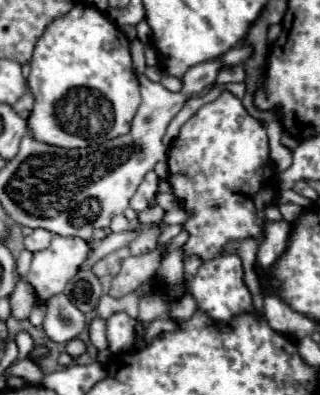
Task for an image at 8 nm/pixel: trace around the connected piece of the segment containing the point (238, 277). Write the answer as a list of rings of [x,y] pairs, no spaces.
[[[221,256],[217,260],[203,262],[195,274],[195,280],[191,282],[191,294],[201,310],[205,310],[211,318],[223,322],[253,308],[251,294],[243,284],[243,268],[239,256]]]

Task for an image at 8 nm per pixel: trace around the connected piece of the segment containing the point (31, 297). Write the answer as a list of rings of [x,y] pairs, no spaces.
[[[19,280],[17,282],[17,288],[15,288],[15,292],[11,294],[11,316],[15,318],[15,320],[25,320],[25,318],[29,318],[29,314],[31,314],[31,308],[35,306],[35,302],[37,302],[37,296],[35,296],[35,292],[33,292],[33,286],[29,284],[29,282],[25,282],[25,280]]]

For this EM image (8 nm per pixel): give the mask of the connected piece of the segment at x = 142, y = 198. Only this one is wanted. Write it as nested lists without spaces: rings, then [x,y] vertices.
[[[151,170],[151,172],[143,178],[141,186],[137,188],[137,192],[135,192],[133,200],[131,200],[131,208],[141,210],[143,206],[147,206],[149,200],[153,198],[153,194],[157,192],[157,186],[159,186],[159,178],[157,178],[157,174]]]

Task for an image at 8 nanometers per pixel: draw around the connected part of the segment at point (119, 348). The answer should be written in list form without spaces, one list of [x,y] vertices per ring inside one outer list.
[[[117,312],[107,318],[107,342],[113,354],[127,352],[129,346],[133,346],[133,328],[135,320],[129,318],[129,314],[125,312]]]

